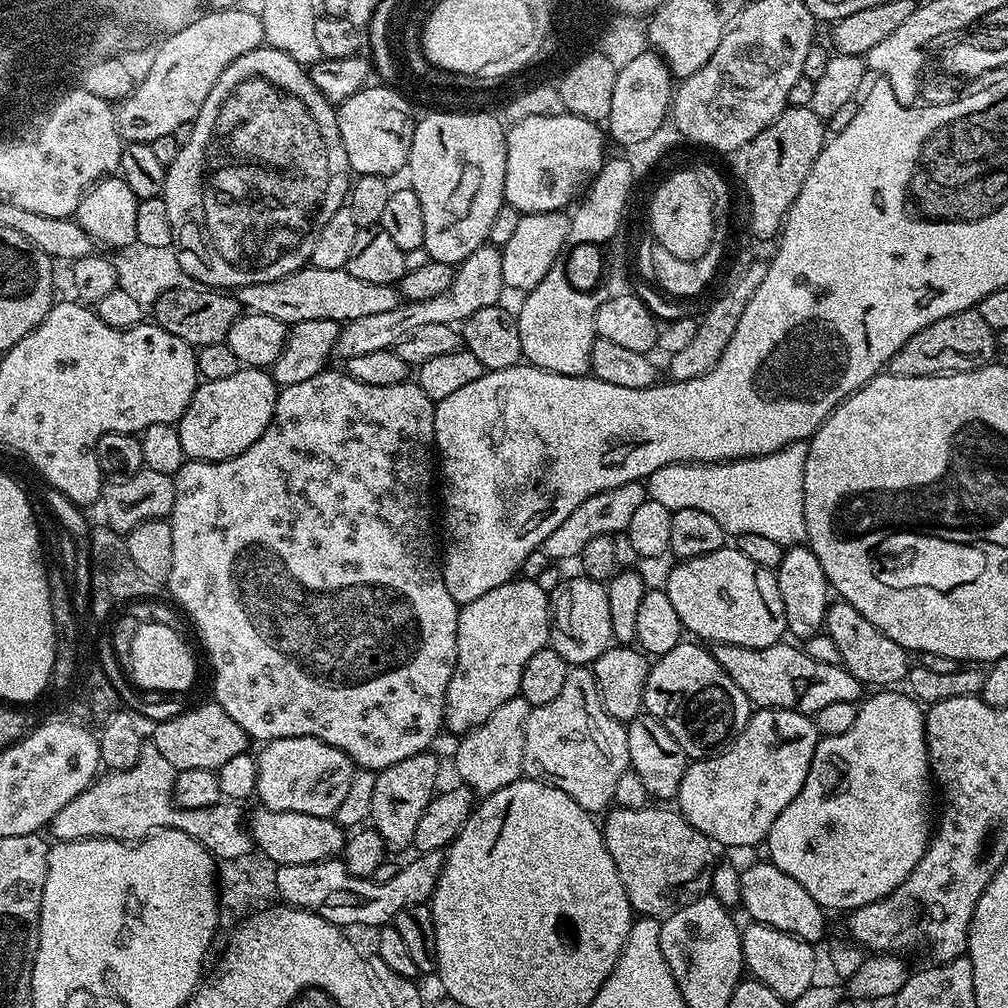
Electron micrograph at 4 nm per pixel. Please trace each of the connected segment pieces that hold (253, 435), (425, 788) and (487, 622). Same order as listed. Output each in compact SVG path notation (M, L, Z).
M241 366L238 374L230 378L197 383L190 406L186 406L184 417L178 422L185 457L189 460L229 460L242 454L242 450L254 446L254 442L258 442L258 438L262 438L262 434L270 426L277 395L278 385L273 380L271 371L263 368Z
M431 751L414 754L414 758L402 758L394 766L386 766L375 773L372 793L368 796L368 816L371 827L382 834L385 849L408 848L414 838L414 829L422 819L422 810L438 791L436 779L440 776L440 760Z
M513 578L482 598L460 608L458 650L454 674L446 690L444 723L447 731L463 734L474 730L502 702L518 695L526 662L550 640L550 596L534 580Z

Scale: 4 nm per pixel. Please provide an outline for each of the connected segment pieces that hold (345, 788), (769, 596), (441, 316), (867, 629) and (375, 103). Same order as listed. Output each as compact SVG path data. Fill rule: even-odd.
M309 736L278 738L267 741L256 756L258 782L255 799L271 812L293 812L294 814L314 814L315 816L335 817L336 811L344 804L344 799L352 792L352 779L358 775L358 769L352 759L342 750Z
M725 546L714 550L710 554L702 554L698 558L690 558L689 560L681 560L673 563L673 568L668 572L668 581L662 584L665 592L667 592L670 602L674 605L674 610L678 614L678 618L682 622L685 633L693 632L701 641L712 640L713 645L733 644L734 646L746 646L747 648L765 648L771 644L779 644L786 636L786 614L782 610L782 594L778 594L778 586L776 585L776 577L771 571L762 566L757 566L755 562L750 562L750 558L746 558L746 554L742 554L735 546Z
M485 242L481 248L474 250L474 254L455 265L450 290L438 294L438 298L430 298L426 302L402 302L394 310L386 310L383 314L370 314L366 318L347 321L341 327L335 355L346 362L354 358L354 354L370 354L373 350L392 348L421 326L431 326L434 322L459 325L468 320L470 314L478 314L478 310L486 310L486 306L500 304L500 291L506 288L500 253L497 245Z
M837 599L829 603L828 613L824 619L824 628L828 636L834 638L838 646L840 663L854 678L858 678L861 685L876 684L872 686L896 686L899 682L907 681L910 667L910 653L908 649L898 646L894 638L882 634L874 622L870 622L854 606L850 606L845 600Z
M365 86L361 92L338 105L336 121L349 169L356 176L392 178L395 172L403 173L408 167L414 115L412 116L411 106L403 100L405 97L392 89L395 87L372 87Z

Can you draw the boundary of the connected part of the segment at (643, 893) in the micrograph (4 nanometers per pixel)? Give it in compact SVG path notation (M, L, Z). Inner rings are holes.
M612 806L602 820L604 845L610 850L610 858L614 858L630 906L633 913L644 918L663 917L673 908L707 893L718 860L713 841L690 826L679 811L672 809L671 812L668 808L671 807L626 809Z

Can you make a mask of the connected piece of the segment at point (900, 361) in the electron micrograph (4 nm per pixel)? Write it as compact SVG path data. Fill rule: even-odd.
M974 310L950 314L946 318L938 318L930 326L918 330L894 358L890 358L887 371L893 376L935 376L937 374L947 374L949 372L973 372L976 368L984 368L997 359L996 354L996 333L990 326L986 326L982 314Z

